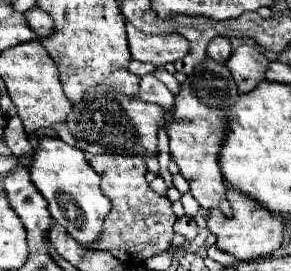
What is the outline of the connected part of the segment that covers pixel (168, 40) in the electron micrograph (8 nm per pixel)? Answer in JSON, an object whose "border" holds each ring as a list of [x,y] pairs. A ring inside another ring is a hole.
{"border":[[[127,24],[127,38],[129,38],[131,56],[133,60],[139,60],[139,62],[165,66],[189,54],[189,40],[179,34],[147,36],[135,30],[131,24]]]}

